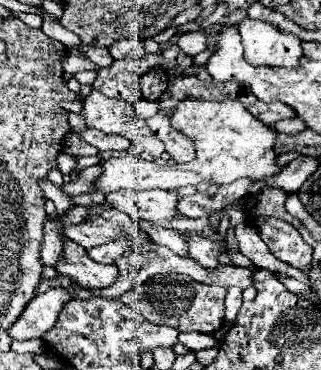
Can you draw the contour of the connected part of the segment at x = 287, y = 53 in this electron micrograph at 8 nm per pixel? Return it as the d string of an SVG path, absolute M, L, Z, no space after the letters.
M246 17L238 31L244 45L244 59L256 67L298 67L304 57L296 35L282 33L264 21Z

